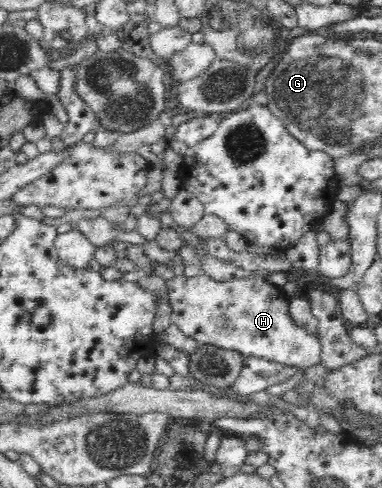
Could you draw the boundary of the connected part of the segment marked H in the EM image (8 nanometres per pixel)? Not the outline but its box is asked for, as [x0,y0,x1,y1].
[166,274,322,370]

